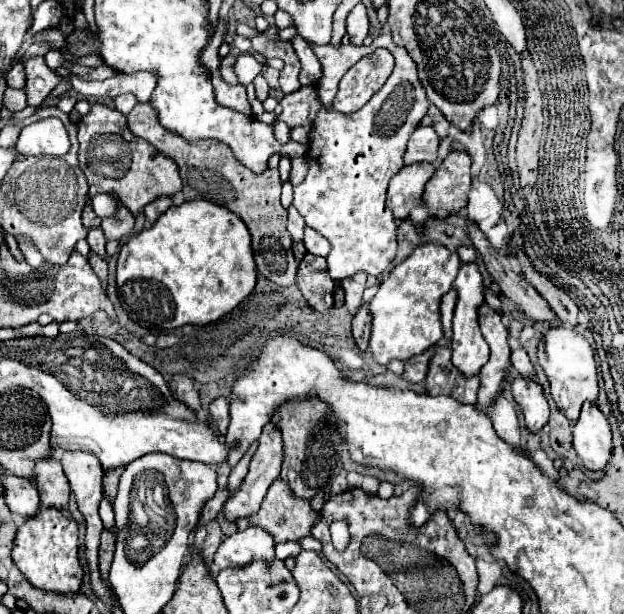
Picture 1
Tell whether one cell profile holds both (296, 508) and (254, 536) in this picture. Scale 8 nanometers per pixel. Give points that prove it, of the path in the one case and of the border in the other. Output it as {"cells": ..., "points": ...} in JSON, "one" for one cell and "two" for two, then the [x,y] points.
{"cells":"two","points":[[238,530],[244,530],[251,526],[262,527],[262,529],[265,529],[266,531],[270,532],[270,535],[272,535],[275,542]]}

